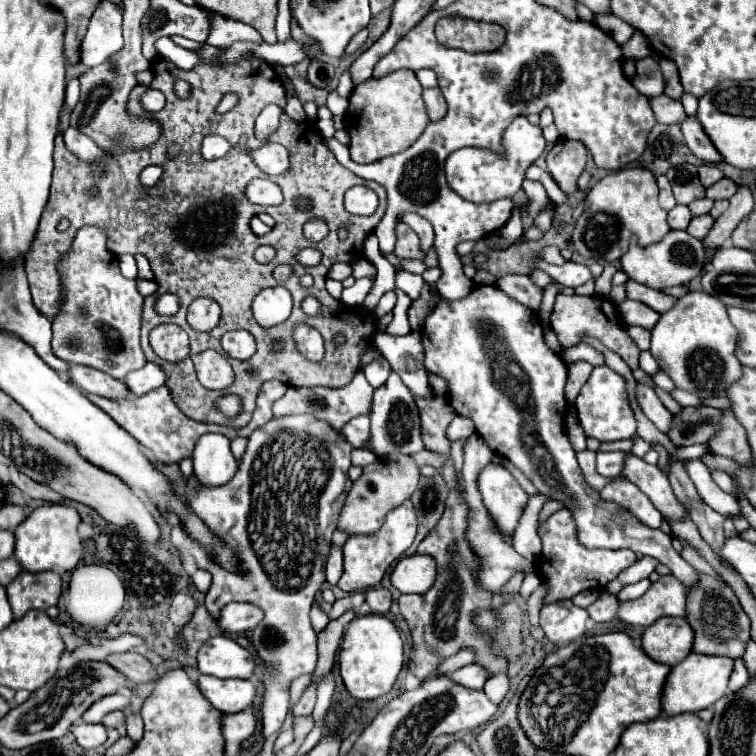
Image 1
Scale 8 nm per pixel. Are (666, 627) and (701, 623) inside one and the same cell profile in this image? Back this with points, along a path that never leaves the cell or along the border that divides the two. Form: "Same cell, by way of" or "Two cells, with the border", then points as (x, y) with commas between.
Two cells, with the border (685, 618), (688, 621), (688, 624), (690, 624), (690, 626), (692, 627), (692, 630), (695, 634), (692, 651)

